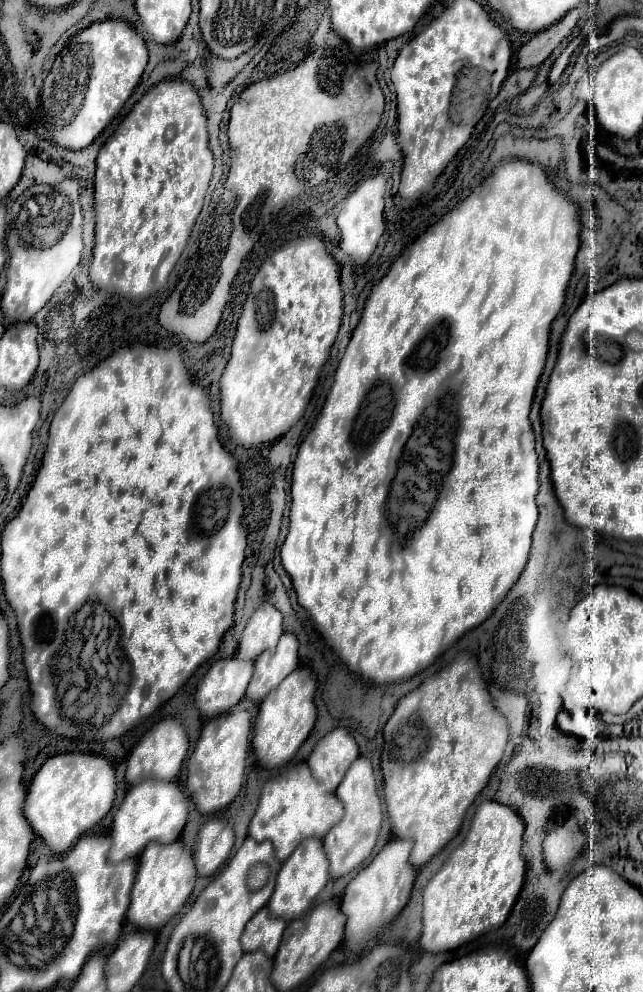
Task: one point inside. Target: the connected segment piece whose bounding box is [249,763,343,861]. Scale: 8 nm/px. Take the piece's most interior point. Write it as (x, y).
(293, 806)

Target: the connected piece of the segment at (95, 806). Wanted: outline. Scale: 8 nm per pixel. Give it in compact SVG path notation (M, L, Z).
M61 753L47 759L33 777L23 813L53 853L65 853L111 811L113 801L115 769L109 759L89 753Z

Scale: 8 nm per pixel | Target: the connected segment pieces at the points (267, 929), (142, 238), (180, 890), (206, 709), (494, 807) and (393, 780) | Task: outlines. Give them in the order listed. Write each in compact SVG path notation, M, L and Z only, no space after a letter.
M263 907L245 927L241 945L243 951L263 951L267 957L273 957L277 953L283 929L287 927L287 921L281 917L271 917L269 909Z
M165 79L161 81L159 85L151 87L139 103L133 105L133 109L129 111L129 115L121 121L121 125L117 127L117 131L107 139L107 143L101 147L99 155L97 155L97 171L95 171L95 247L93 247L93 261L91 261L91 267L89 267L89 277L91 281L99 287L99 289L105 289L109 293L117 293L117 295L123 295L131 301L143 301L147 299L149 295L153 295L159 287L163 287L167 283L167 277L169 273L173 271L175 263L179 261L187 241L189 241L189 235L191 235L191 229L195 225L195 219L197 215L201 213L201 207L203 207L203 199L205 199L205 193L207 193L207 187L209 187L209 181L213 177L213 165L215 165L215 159L213 159L213 153L209 149L209 129L207 129L207 117L205 117L205 109L201 105L201 99L199 99L199 93L197 89L185 81L185 79Z
M153 841L139 857L139 871L131 891L131 905L127 911L129 923L141 929L161 929L187 903L195 879L197 869L191 849L187 849L181 841L173 841L171 845Z
M239 657L221 659L211 665L195 693L195 705L205 717L217 717L235 707L247 689L253 673L253 661Z
M485 801L477 807L465 841L449 855L443 867L431 877L431 881L423 889L423 933L419 939L421 949L429 953L451 951L475 939L477 935L497 929L505 923L525 879L525 859L521 855L523 829L525 825L521 815L507 805L501 805L497 801Z
M459 653L451 665L441 669L435 677L425 679L417 689L399 699L391 719L383 729L383 737L385 749L381 755L381 769L385 779L383 791L389 821L397 837L415 841L411 863L419 867L457 835L467 807L487 785L493 769L505 753L509 727L503 713L497 711L489 697L475 655Z

